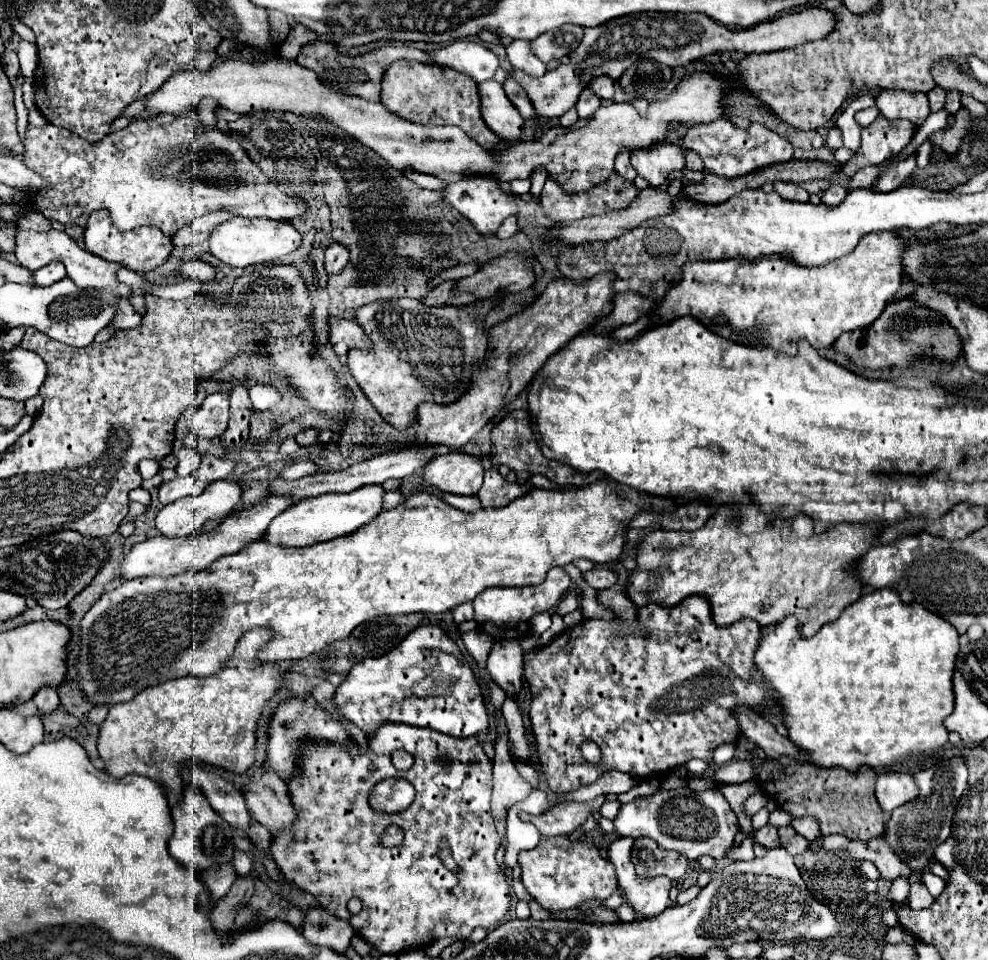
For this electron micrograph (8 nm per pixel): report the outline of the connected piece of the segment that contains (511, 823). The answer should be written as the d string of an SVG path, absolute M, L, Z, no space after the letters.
M512 807L508 811L508 829L506 829L506 855L504 855L504 863L508 867L514 867L516 857L520 851L528 851L534 849L536 843L540 839L538 829L532 823L526 823L518 817L518 809Z

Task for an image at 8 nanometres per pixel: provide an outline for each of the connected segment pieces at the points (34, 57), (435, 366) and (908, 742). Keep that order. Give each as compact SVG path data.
M20 41L18 57L20 57L22 75L28 77L28 79L32 79L32 77L34 77L34 71L36 71L36 65L38 65L38 51L36 51L36 45L34 45L34 43L28 43L28 41Z
M390 299L358 307L354 319L372 339L370 351L352 349L346 357L352 377L392 427L404 431L420 401L452 403L470 385L470 367L486 351L482 313L474 305L428 307L418 299Z
M890 587L872 591L868 595L862 595L854 605L850 605L834 623L826 623L814 637L800 637L798 633L798 619L786 617L780 621L762 641L754 655L754 663L758 671L762 673L762 685L770 691L770 697L780 705L784 725L788 729L788 739L808 755L808 761L818 767L836 767L844 763L844 769L850 773L858 773L860 767L888 767L896 763L922 763L928 755L936 753L948 743L948 731L944 727L944 719L954 709L954 693L952 693L952 673L954 673L954 661L958 655L958 633L950 623L946 623L942 617L926 611L922 605L906 605L898 597L898 593Z

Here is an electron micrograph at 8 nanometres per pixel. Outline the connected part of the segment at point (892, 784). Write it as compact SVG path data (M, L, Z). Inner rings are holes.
M890 771L880 773L876 781L876 799L884 811L894 811L896 807L910 803L918 797L918 785L910 773Z

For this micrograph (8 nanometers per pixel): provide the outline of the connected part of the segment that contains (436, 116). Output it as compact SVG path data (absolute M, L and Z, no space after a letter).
M394 61L382 79L382 103L388 111L424 125L458 125L470 139L484 149L494 149L500 137L494 135L480 115L480 97L476 83L464 73L438 65L422 65L418 61Z

